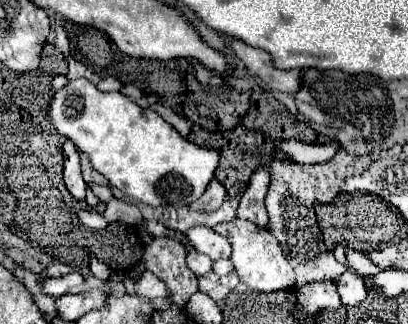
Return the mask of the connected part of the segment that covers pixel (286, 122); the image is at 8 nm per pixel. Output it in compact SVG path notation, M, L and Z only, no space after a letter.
M261 87L253 89L249 113L243 119L243 125L255 131L269 135L273 141L281 139L299 139L305 143L329 143L331 139L315 133L305 121L293 117L281 101Z

